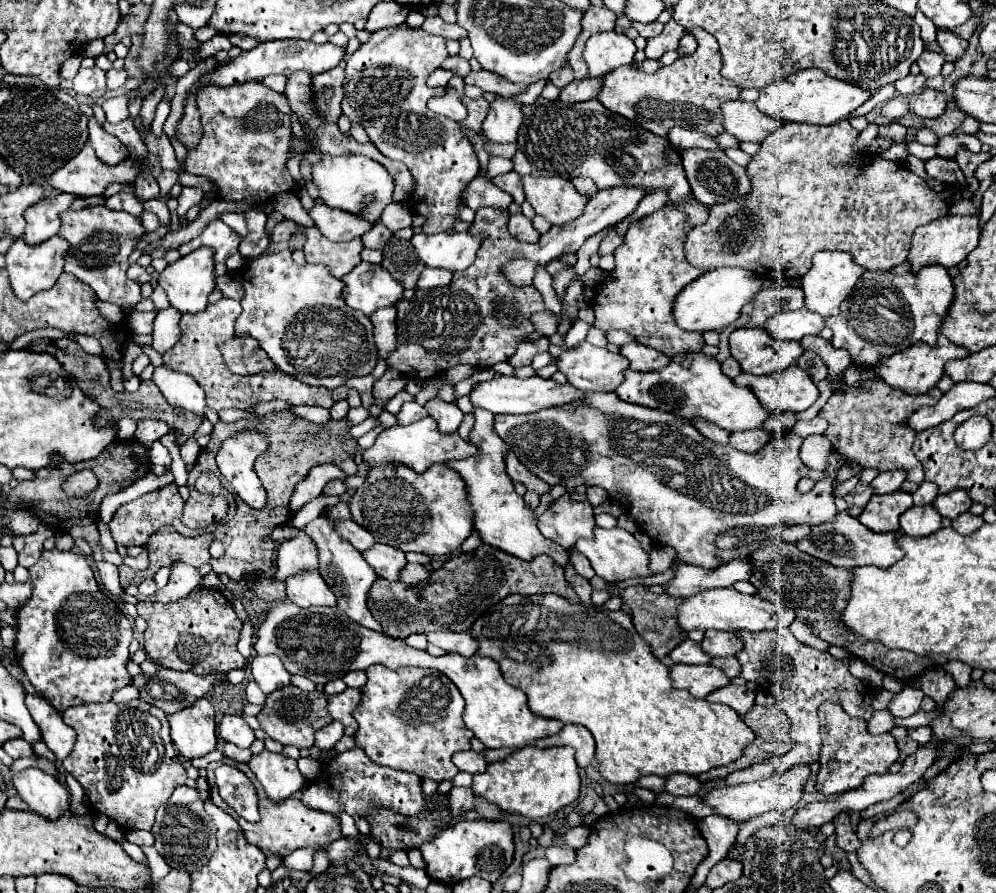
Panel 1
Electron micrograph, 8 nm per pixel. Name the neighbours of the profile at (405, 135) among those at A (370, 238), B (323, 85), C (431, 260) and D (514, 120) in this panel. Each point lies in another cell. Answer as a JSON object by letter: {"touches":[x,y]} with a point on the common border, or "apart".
{"A":"apart","B":{"touches":[343,87]},"C":{"touches":[436,232]},"D":{"touches":[484,118]}}

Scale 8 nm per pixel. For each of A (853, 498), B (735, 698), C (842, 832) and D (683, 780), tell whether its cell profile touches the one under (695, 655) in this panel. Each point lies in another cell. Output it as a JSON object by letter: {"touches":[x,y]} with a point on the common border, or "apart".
{"A":"apart","B":"apart","C":"apart","D":"apart"}

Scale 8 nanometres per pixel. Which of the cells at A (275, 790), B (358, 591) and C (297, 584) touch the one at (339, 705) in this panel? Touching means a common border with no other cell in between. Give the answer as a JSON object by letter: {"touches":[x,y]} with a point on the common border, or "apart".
{"A":"apart","B":"apart","C":"apart"}

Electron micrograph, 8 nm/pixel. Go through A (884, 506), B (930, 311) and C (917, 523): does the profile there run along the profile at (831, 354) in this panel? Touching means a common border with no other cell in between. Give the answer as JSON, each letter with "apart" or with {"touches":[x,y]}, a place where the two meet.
{"A":"apart","B":{"touches":[843,349]},"C":"apart"}

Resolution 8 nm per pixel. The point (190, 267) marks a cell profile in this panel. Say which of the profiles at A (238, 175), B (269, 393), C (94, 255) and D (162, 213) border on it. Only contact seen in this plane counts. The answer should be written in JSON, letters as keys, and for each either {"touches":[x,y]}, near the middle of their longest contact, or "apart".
{"A":"apart","B":{"touches":[196,312]},"C":"apart","D":"apart"}

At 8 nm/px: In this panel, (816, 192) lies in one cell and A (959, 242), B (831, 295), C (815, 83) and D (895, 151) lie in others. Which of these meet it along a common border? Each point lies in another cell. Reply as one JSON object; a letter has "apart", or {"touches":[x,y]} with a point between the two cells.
{"A":{"touches":[920,226]},"B":{"touches":[836,250]},"C":{"touches":[814,124]},"D":{"touches":[891,160]}}

